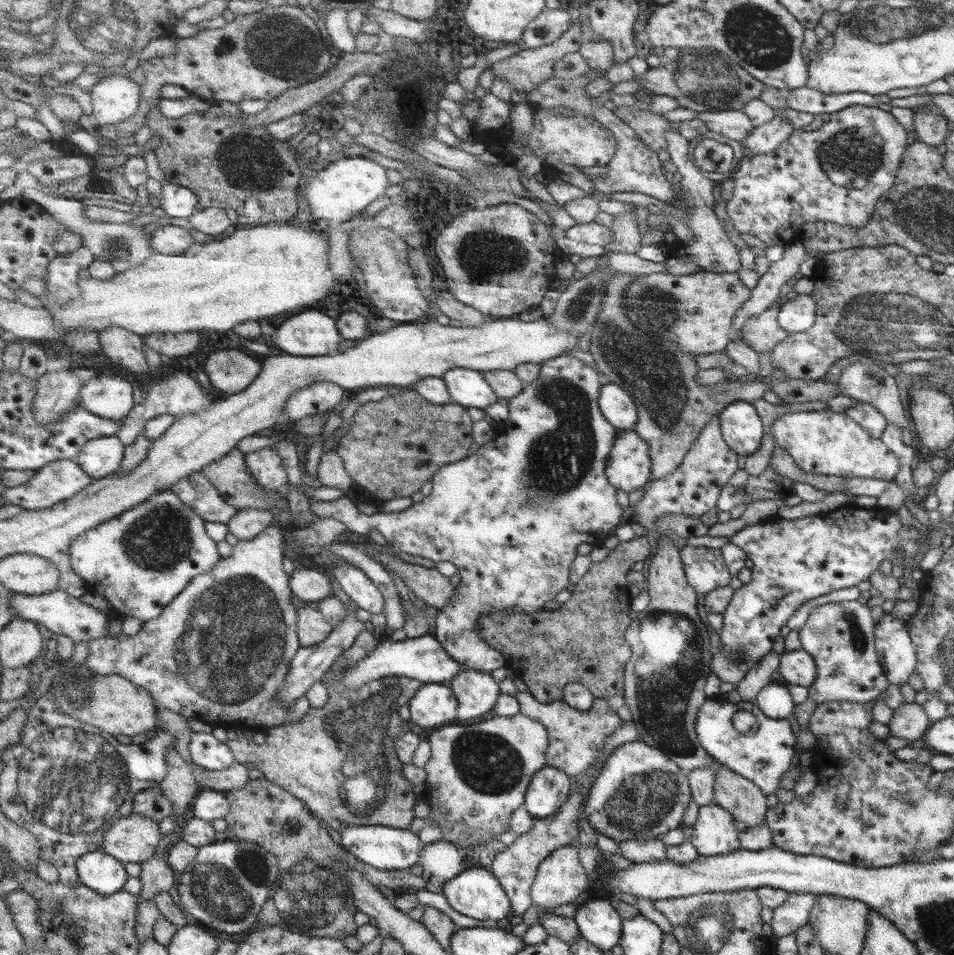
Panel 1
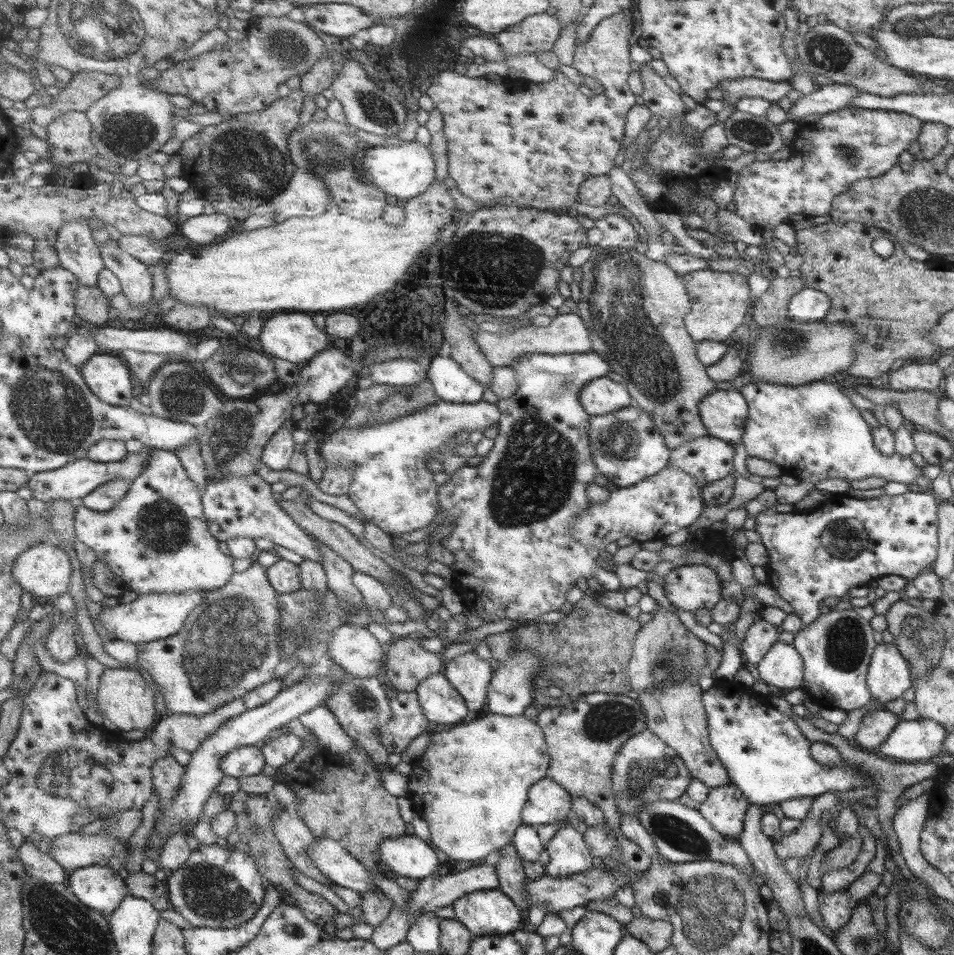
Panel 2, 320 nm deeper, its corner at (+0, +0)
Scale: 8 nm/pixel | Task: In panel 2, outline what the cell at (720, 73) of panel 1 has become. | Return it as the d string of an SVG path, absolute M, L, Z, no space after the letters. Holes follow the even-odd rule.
M739 78L738 80L725 80L719 88L723 88L726 97L723 100L725 106L734 107L740 98L763 98L770 103L778 102L792 90L789 80L772 82L759 78Z

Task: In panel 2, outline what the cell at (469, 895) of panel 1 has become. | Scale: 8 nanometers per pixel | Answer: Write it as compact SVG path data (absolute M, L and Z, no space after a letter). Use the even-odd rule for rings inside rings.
M502 889L477 891L454 905L456 918L478 936L512 934L524 928L522 907Z

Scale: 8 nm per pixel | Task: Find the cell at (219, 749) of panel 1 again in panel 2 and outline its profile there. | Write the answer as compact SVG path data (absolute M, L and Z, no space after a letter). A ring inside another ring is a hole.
M252 745L233 750L222 761L222 766L227 775L234 776L240 780L242 777L262 774L262 770L266 768L266 763L267 758L264 749Z

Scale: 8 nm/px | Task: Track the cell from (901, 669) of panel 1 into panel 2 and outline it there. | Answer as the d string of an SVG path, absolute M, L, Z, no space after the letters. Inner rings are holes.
M878 644L868 672L872 698L881 703L902 698L902 694L912 686L911 672L908 659L894 644Z

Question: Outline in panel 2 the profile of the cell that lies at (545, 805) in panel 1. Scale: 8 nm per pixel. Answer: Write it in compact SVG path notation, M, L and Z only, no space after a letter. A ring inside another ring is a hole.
M549 776L537 782L530 791L523 819L526 825L536 827L559 824L573 814L573 794L562 783Z

